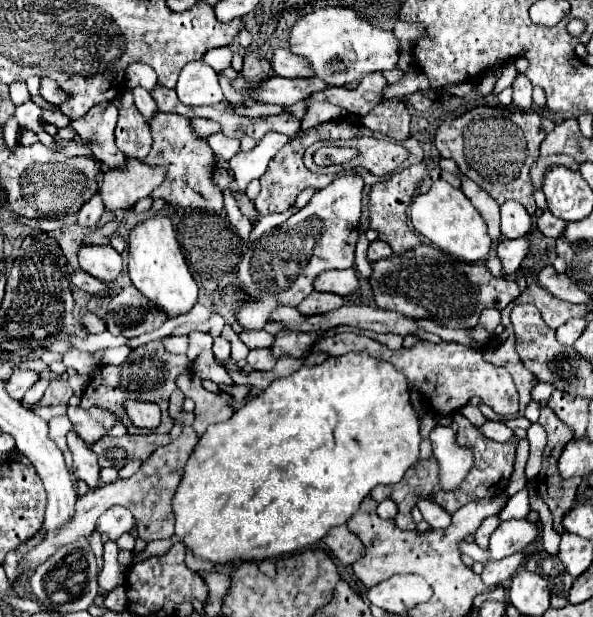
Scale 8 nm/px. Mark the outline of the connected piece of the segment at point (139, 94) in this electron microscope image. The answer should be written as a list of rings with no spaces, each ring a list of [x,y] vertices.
[[[135,88],[135,90],[133,90],[133,96],[135,96],[135,106],[137,106],[139,112],[143,114],[143,118],[149,122],[149,118],[157,114],[157,102],[155,102],[153,96],[151,96],[147,90],[143,90],[143,88]]]

